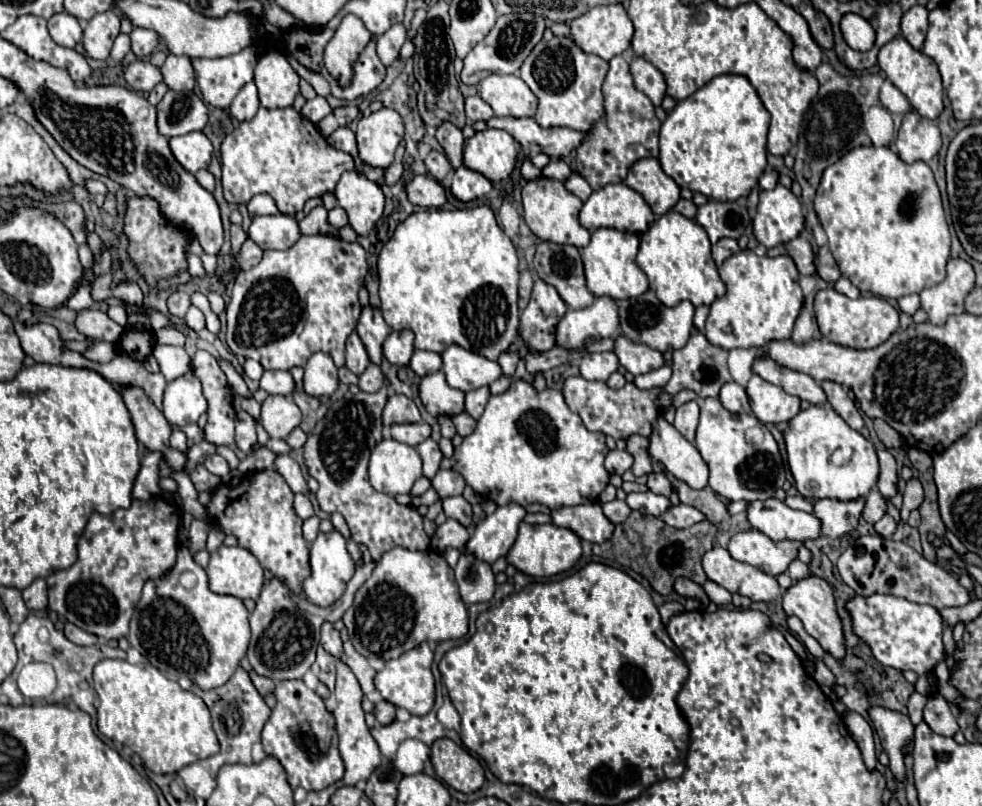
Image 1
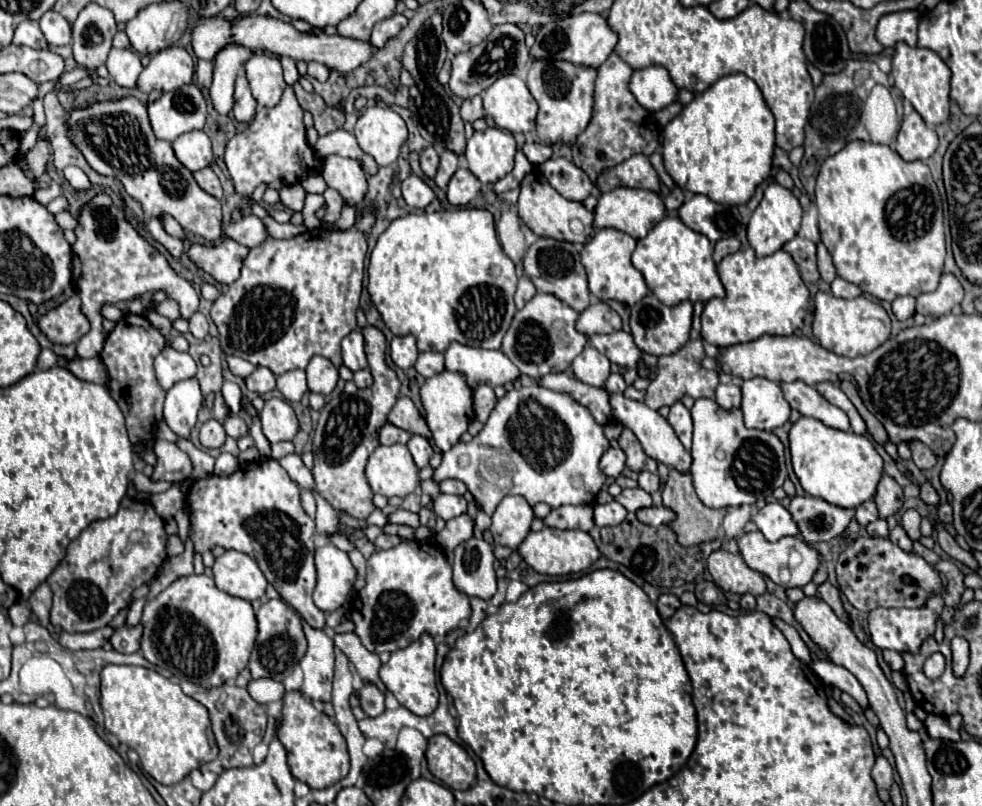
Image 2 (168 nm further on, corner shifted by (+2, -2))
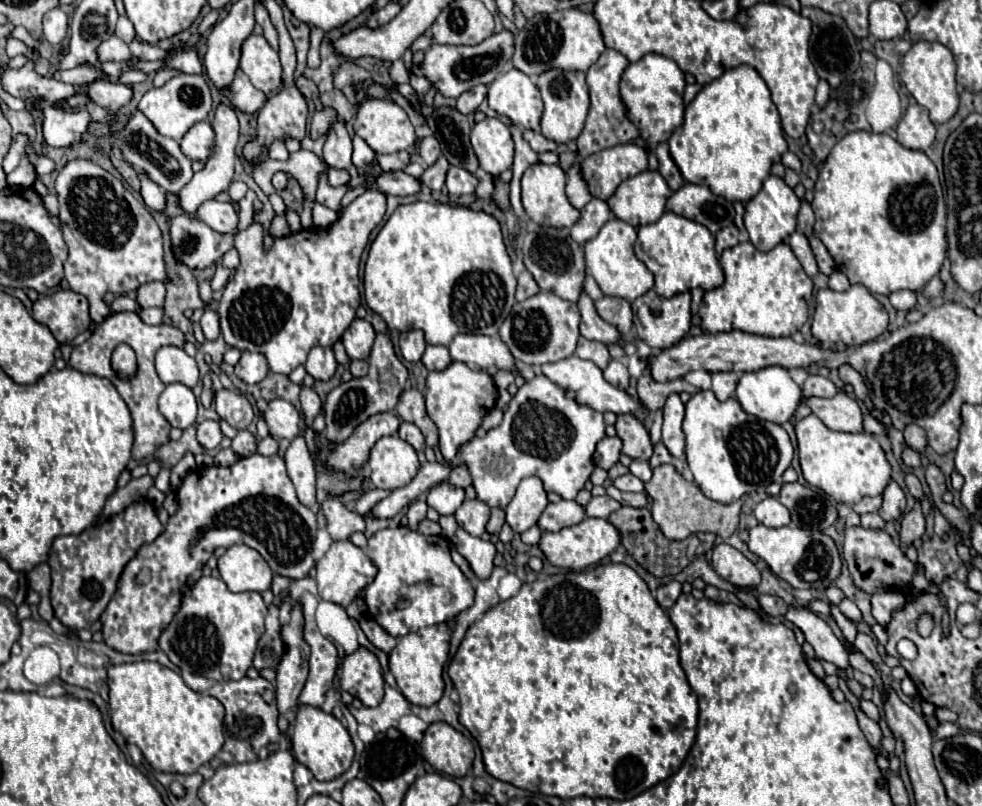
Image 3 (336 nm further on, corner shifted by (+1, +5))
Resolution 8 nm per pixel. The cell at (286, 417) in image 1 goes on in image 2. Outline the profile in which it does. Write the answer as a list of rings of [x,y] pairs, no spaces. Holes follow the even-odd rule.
[[[270,399],[260,413],[262,431],[270,443],[292,441],[298,433],[298,419],[294,409],[284,399]]]

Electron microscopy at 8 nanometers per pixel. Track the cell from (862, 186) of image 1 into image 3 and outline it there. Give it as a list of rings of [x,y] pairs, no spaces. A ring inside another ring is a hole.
[[[849,132],[841,138],[815,182],[815,230],[851,284],[863,284],[873,294],[893,294],[901,288],[919,292],[945,260],[945,200],[935,164],[917,150],[909,150],[889,134]]]

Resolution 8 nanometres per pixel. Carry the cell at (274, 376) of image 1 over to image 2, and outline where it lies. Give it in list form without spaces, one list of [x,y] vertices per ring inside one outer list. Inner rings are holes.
[[[256,367],[252,375],[248,375],[246,379],[246,387],[254,393],[268,393],[276,387],[276,375],[272,375],[272,371],[268,371],[266,367]]]

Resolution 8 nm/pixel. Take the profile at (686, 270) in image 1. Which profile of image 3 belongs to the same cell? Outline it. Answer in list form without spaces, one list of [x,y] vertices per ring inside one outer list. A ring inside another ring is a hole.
[[[665,212],[657,222],[639,228],[635,254],[655,276],[653,290],[663,298],[689,292],[693,288],[713,290],[723,284],[723,270],[715,254],[715,236],[703,224],[673,212]]]

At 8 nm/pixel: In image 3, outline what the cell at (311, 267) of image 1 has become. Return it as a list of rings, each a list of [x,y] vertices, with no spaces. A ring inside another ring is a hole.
[[[367,190],[363,196],[353,200],[341,218],[329,228],[309,228],[295,234],[273,238],[273,246],[267,250],[263,244],[265,228],[261,222],[253,222],[249,228],[235,236],[235,248],[239,252],[241,264],[229,278],[219,300],[221,334],[225,342],[237,350],[261,352],[269,368],[279,374],[289,374],[299,364],[305,364],[307,354],[313,346],[331,348],[341,340],[345,328],[353,322],[359,308],[359,262],[361,254],[369,242],[371,230],[383,220],[387,200],[383,192]]]

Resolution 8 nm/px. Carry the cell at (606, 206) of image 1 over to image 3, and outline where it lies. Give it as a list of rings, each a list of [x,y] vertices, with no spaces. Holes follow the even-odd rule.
[[[645,170],[617,186],[617,192],[607,200],[609,210],[631,226],[645,226],[657,222],[671,190],[659,172]]]

